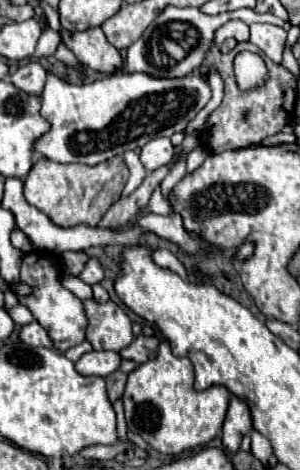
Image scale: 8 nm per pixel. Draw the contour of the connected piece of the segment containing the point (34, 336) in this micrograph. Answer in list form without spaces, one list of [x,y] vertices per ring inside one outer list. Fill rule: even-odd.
[[[32,321],[28,325],[22,325],[18,337],[20,337],[20,341],[24,341],[30,347],[52,347],[50,337],[44,333],[44,329],[40,327],[38,321]]]

